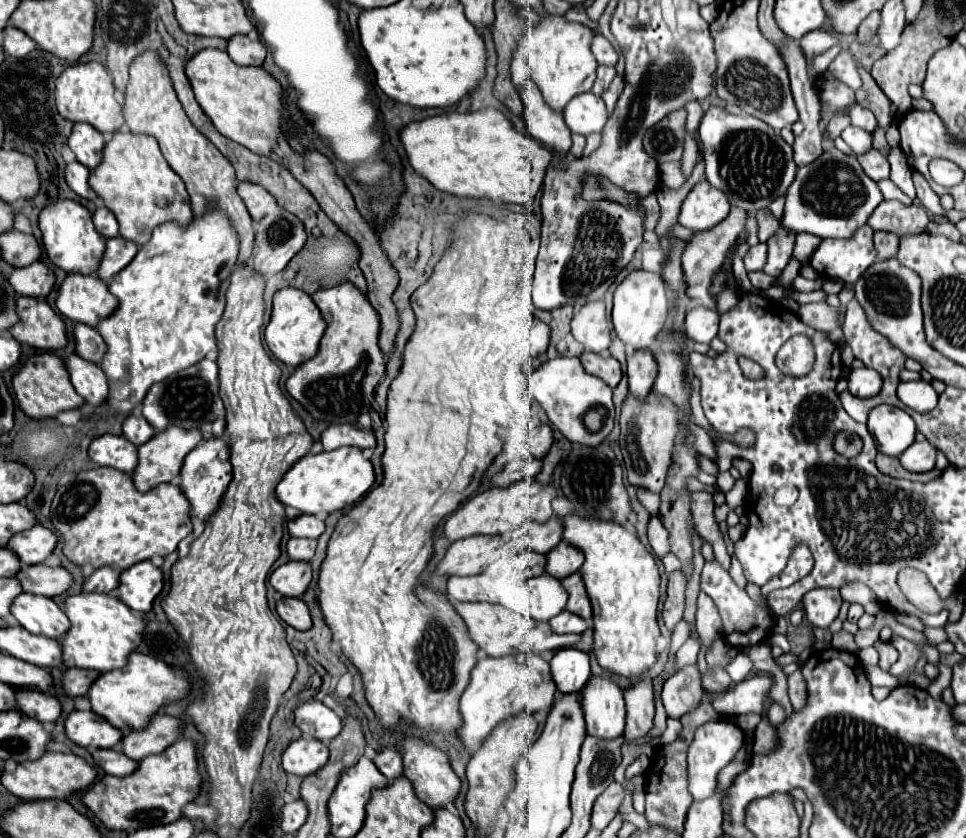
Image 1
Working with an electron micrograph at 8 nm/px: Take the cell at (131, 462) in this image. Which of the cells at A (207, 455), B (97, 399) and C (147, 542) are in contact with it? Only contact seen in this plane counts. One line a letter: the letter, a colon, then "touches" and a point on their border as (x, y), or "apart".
A: apart
B: apart
C: touches (112, 467)

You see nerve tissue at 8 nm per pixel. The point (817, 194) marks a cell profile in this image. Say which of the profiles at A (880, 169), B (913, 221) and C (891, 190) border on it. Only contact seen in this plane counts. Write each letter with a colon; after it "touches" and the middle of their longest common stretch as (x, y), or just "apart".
A: touches (864, 171)
B: touches (873, 211)
C: touches (879, 190)

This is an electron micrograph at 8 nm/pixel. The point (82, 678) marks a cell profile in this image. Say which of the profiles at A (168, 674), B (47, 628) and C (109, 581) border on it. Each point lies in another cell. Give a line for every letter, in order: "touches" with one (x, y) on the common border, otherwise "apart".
A: touches (92, 683)
B: apart
C: apart

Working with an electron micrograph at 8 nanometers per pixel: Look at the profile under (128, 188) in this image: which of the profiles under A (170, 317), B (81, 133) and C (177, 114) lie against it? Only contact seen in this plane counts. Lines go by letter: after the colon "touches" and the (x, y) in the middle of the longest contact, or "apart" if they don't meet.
A: touches (163, 223)
B: touches (102, 156)
C: touches (167, 163)

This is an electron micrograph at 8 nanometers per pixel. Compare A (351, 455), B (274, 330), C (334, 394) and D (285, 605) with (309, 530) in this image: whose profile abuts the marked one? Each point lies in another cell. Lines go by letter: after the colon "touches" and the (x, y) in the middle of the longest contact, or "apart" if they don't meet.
A: touches (316, 515)
B: apart
C: apart
D: apart

